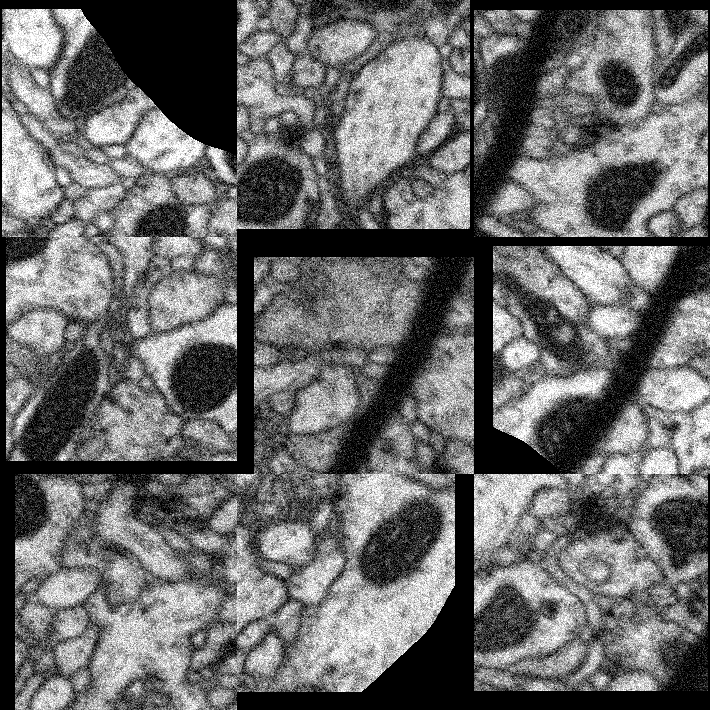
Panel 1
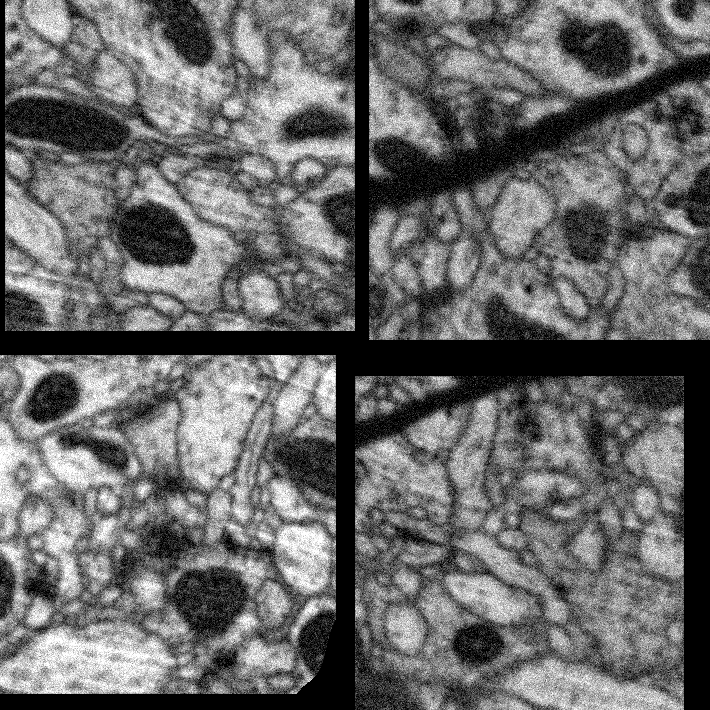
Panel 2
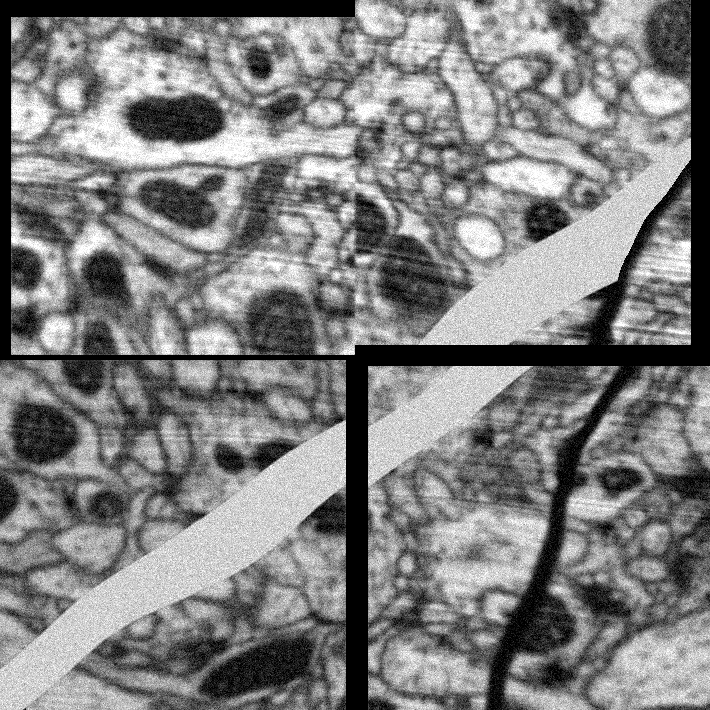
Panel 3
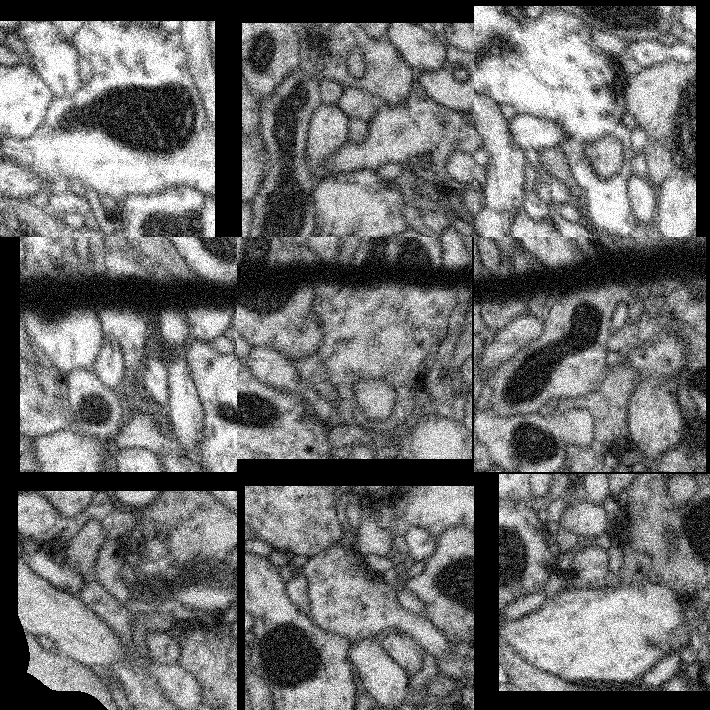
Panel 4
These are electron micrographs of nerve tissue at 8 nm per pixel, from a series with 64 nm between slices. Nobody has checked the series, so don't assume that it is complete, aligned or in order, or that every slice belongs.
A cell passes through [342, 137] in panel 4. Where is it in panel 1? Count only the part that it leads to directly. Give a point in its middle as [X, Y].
[56, 694]

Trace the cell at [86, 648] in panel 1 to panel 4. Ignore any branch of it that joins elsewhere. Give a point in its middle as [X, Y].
[356, 103]

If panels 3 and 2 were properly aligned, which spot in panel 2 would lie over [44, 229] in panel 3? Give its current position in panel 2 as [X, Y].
[449, 134]

